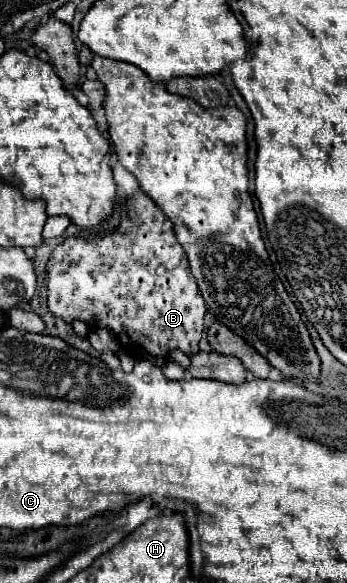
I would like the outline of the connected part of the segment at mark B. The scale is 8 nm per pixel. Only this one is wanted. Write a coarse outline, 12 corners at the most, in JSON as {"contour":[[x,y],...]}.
{"contour":[[164,212],[66,238],[48,308],[164,366],[198,350],[206,304]]}

